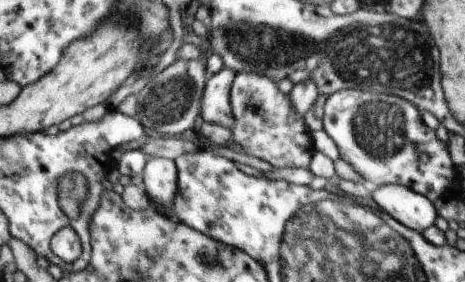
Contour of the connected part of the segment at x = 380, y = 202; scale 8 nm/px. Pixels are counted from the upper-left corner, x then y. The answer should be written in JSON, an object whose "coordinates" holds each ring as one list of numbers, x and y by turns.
{"coordinates":[[403,185,371,188,373,202,403,226,420,233,433,225,438,216,432,202,422,194]]}

